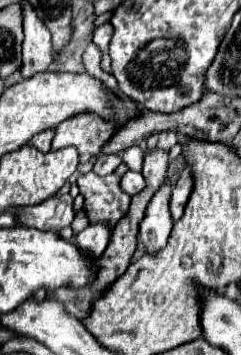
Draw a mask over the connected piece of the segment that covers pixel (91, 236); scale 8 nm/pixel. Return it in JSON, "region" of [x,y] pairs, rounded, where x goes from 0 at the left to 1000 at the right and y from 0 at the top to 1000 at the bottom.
{"region":[[[394,628],[353,639],[328,662],[320,662],[320,690],[344,707],[369,707],[378,724],[419,724],[444,685],[452,685],[452,662],[461,662],[461,639],[444,639],[444,628]]]}

